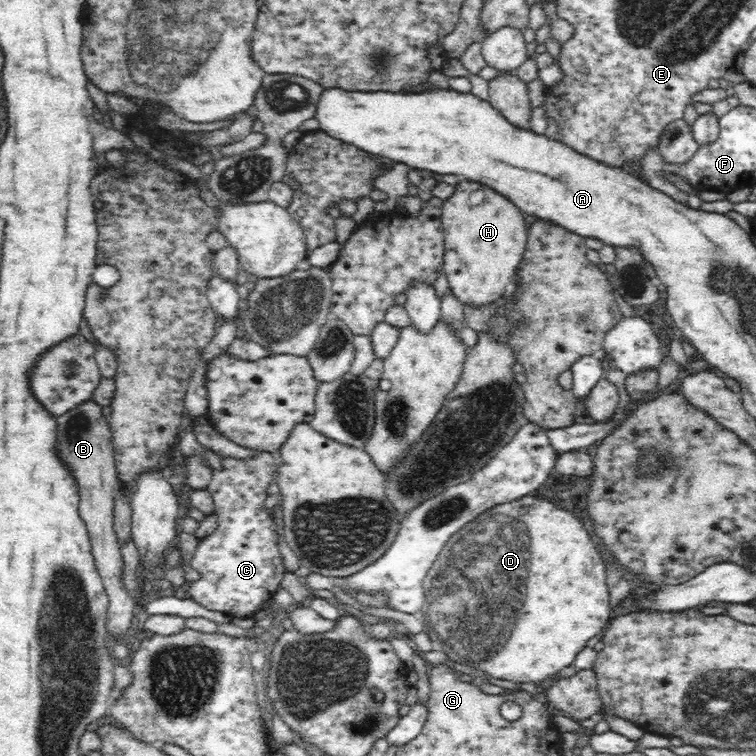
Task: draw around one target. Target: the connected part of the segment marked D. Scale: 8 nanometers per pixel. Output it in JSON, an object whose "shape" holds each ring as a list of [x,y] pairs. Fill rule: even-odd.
{"shape":[[[534,495],[522,496],[518,500],[496,505],[495,508],[486,510],[474,521],[466,524],[456,534],[453,534],[449,542],[445,544],[444,552],[439,555],[433,567],[428,571],[423,588],[426,594],[425,604],[421,608],[425,617],[424,636],[420,638],[418,634],[412,633],[405,636],[408,636],[409,640],[418,638],[422,642],[430,642],[432,649],[440,649],[445,652],[448,660],[453,660],[454,664],[458,664],[458,668],[462,668],[461,675],[470,684],[474,684],[474,668],[482,670],[492,678],[500,678],[500,680],[512,680],[516,683],[532,682],[535,685],[542,684],[545,682],[544,680],[555,676],[562,668],[566,668],[574,662],[578,652],[586,647],[586,642],[593,636],[598,636],[604,630],[612,610],[606,564],[596,549],[596,544],[590,539],[590,534],[584,528],[583,523],[569,510],[560,509],[554,503]]]}

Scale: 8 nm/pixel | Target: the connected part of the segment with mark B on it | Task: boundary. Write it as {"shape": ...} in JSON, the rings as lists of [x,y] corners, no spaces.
{"shape":[[[94,399],[86,400],[72,411],[65,412],[56,419],[56,455],[78,487],[79,516],[88,529],[95,567],[107,593],[108,634],[122,636],[128,632],[132,618],[135,618],[136,606],[126,590],[124,557],[121,555],[121,545],[114,525],[115,495],[120,483],[113,456],[111,426],[106,418],[102,407]]]}

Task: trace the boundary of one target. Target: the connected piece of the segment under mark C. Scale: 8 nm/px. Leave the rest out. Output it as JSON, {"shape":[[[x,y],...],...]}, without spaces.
{"shape":[[[254,450],[250,458],[226,457],[222,470],[213,470],[210,485],[207,492],[210,493],[214,503],[214,515],[218,517],[218,527],[215,531],[202,538],[206,544],[198,544],[190,567],[199,572],[201,580],[194,583],[187,583],[191,599],[198,602],[208,610],[226,613],[231,618],[253,617],[260,610],[265,609],[266,602],[272,600],[278,587],[281,586],[286,567],[284,561],[280,560],[278,552],[278,534],[276,534],[276,524],[270,518],[268,510],[260,510],[262,502],[266,500],[266,490],[270,480],[277,480],[277,470],[279,468],[279,456],[267,450]]]}

